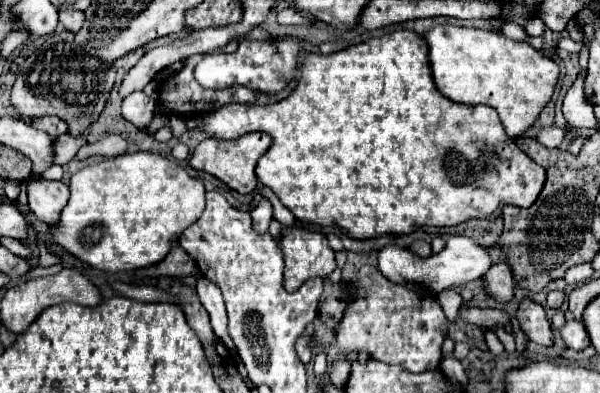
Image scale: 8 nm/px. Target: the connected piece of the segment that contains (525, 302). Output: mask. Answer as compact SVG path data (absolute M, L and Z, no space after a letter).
M522 299L516 319L526 333L526 337L538 345L552 345L552 327L546 319L546 311L540 303L532 299Z

